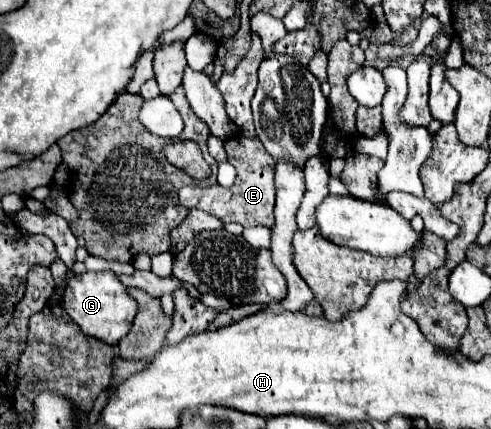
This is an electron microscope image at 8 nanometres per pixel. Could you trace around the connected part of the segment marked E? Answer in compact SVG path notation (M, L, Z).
M241 134L225 140L225 150L227 150L227 160L237 170L235 184L231 188L223 188L219 184L185 186L179 192L179 202L187 208L199 208L199 210L209 212L213 216L219 216L219 220L223 220L223 222L237 222L243 228L271 226L275 222L275 218L273 218L275 160L271 158L271 154L267 154L265 146L257 138L243 138Z

